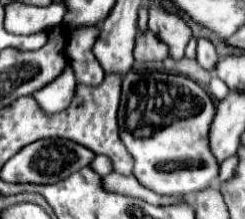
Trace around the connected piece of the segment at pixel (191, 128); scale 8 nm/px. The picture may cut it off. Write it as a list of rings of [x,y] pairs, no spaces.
[[[131,70],[121,82],[119,136],[135,158],[133,174],[157,194],[185,196],[211,188],[219,176],[219,164],[209,152],[209,124],[215,102],[191,78],[157,70]]]

